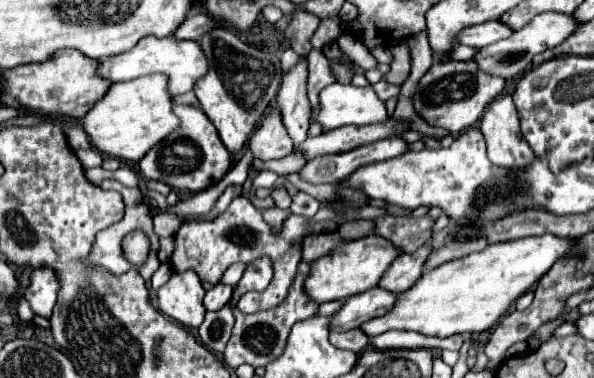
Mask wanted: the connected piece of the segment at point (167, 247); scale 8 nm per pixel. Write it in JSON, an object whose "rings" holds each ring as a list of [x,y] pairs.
{"rings":[[[166,237],[166,238],[160,238],[160,249],[158,253],[158,258],[162,263],[168,263],[170,261],[170,255],[174,253],[174,238],[172,237]]]}

